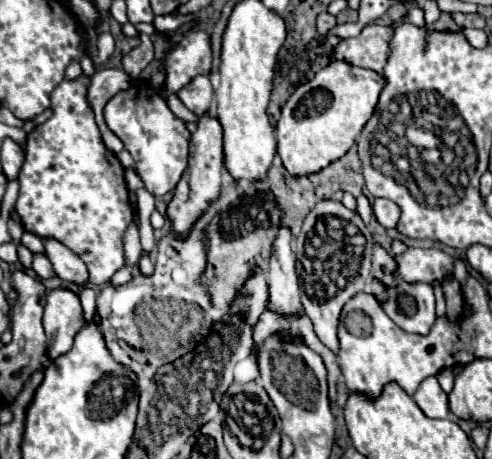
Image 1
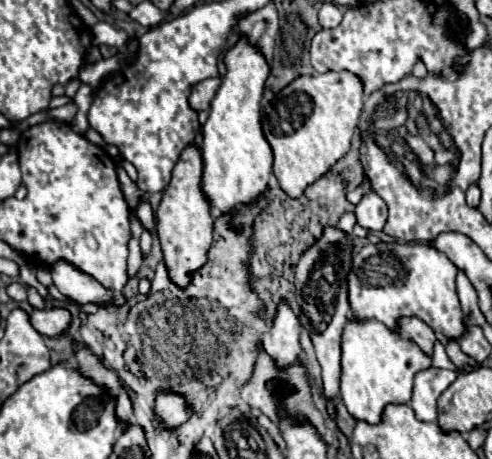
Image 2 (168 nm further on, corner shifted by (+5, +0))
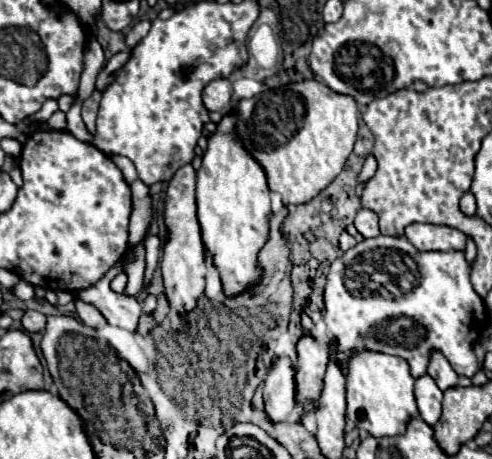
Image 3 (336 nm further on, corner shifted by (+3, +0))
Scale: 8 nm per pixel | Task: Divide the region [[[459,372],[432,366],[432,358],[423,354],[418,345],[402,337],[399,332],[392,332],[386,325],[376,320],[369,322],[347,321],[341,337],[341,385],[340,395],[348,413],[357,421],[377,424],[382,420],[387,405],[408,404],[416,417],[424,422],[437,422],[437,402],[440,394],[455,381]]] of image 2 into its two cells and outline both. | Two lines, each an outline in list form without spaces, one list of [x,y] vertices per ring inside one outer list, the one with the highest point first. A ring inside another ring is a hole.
[[[348,320],[341,337],[341,399],[357,421],[380,423],[387,405],[410,402],[416,373],[430,366],[431,356],[423,354],[414,341],[390,331],[383,323]]]
[[[433,366],[416,373],[412,397],[407,404],[420,421],[437,422],[438,398],[458,375],[459,372]]]

